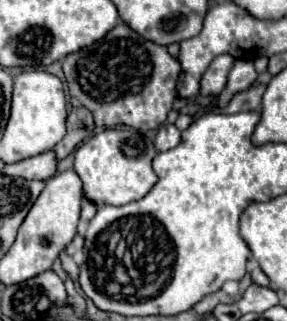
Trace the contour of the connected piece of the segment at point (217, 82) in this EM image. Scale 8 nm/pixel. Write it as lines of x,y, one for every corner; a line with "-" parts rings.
224,53
224,55
218,55
210,67
206,69
204,77
202,77
202,85
200,85
200,93
202,95
218,95
224,87
226,87
226,81
228,81
228,73
234,65
234,57

